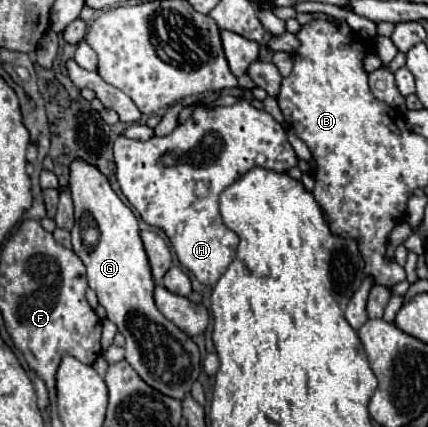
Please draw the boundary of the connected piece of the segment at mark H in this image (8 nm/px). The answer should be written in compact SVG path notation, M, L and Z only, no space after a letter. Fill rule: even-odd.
M239 99L233 107L213 107L213 109L197 107L195 113L185 123L179 123L173 129L173 133L165 137L135 141L119 135L113 151L115 151L115 173L123 195L139 211L141 219L147 225L159 227L169 237L181 265L187 267L203 285L211 287L227 271L237 247L237 235L221 223L217 203L219 193L231 183L235 183L245 171L249 171L249 167L259 165L283 173L289 167L297 165L297 155L287 141L285 129L269 113L255 109L245 99Z

